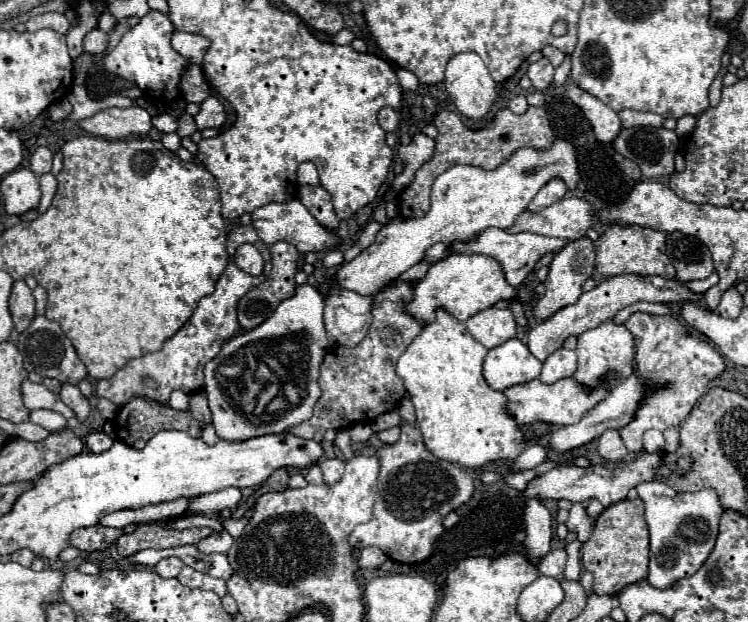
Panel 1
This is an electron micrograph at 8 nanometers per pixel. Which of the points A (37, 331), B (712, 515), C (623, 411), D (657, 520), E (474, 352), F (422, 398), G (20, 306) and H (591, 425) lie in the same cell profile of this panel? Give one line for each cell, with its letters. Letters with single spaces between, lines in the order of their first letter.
A
B D
C H
E F
G

